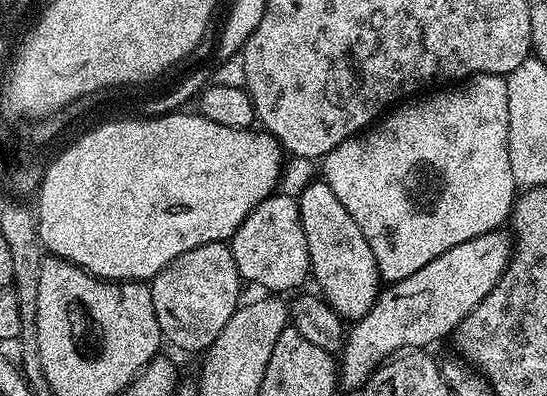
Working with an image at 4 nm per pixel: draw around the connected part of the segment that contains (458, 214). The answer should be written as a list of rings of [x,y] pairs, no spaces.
[[[477,74],[454,86],[420,95],[414,102],[392,107],[374,126],[329,150],[322,164],[322,180],[337,194],[337,202],[349,210],[349,218],[361,226],[380,277],[387,282],[409,278],[409,274],[433,262],[437,254],[445,254],[445,250],[453,250],[453,246],[469,242],[469,238],[502,229],[508,223],[517,185],[513,166],[509,166],[506,79],[497,74]]]

